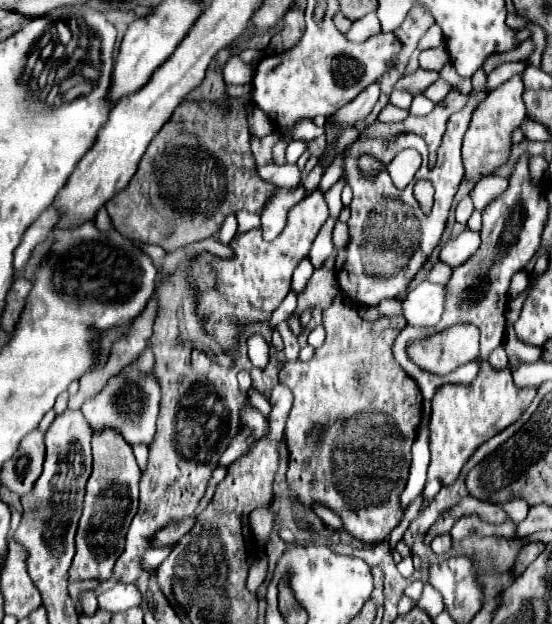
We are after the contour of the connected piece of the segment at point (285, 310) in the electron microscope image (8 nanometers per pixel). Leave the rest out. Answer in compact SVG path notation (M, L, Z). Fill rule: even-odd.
M289 292L285 296L285 300L281 302L281 306L271 314L271 320L269 320L271 328L275 328L279 324L279 320L285 320L287 316L291 316L295 312L295 304L297 304L297 296L295 296L295 292Z

